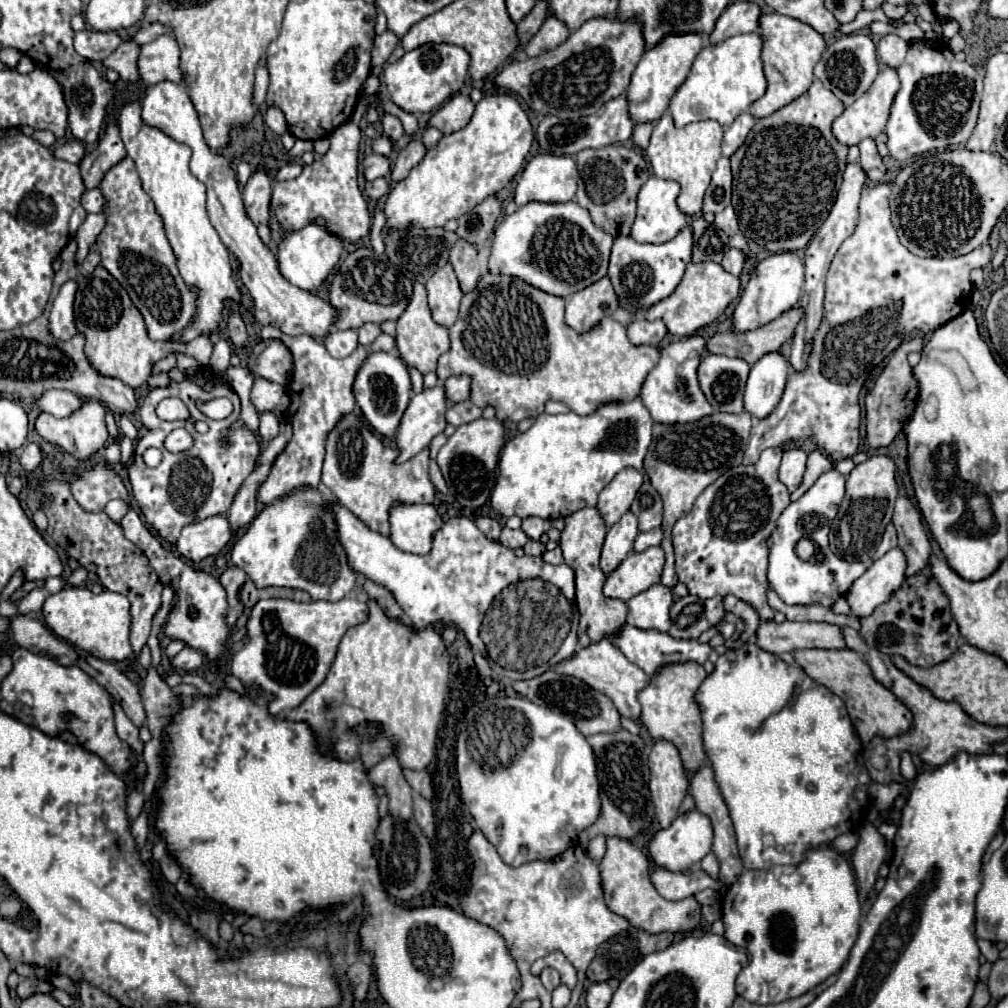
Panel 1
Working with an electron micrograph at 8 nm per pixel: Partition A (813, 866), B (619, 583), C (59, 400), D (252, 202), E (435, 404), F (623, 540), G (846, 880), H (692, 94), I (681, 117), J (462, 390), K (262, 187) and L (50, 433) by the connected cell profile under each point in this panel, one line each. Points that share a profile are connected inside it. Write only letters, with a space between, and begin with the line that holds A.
A G
B
C
D K
E
F
H I
J
L

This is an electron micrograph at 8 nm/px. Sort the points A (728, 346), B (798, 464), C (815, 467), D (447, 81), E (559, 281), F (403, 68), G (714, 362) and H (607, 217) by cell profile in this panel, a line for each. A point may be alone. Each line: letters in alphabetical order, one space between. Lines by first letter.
A
B
C
D F
E
G
H

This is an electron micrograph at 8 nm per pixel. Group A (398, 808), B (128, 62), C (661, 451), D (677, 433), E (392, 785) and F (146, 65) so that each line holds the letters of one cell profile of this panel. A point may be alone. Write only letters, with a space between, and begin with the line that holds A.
A E
B
C D
F

